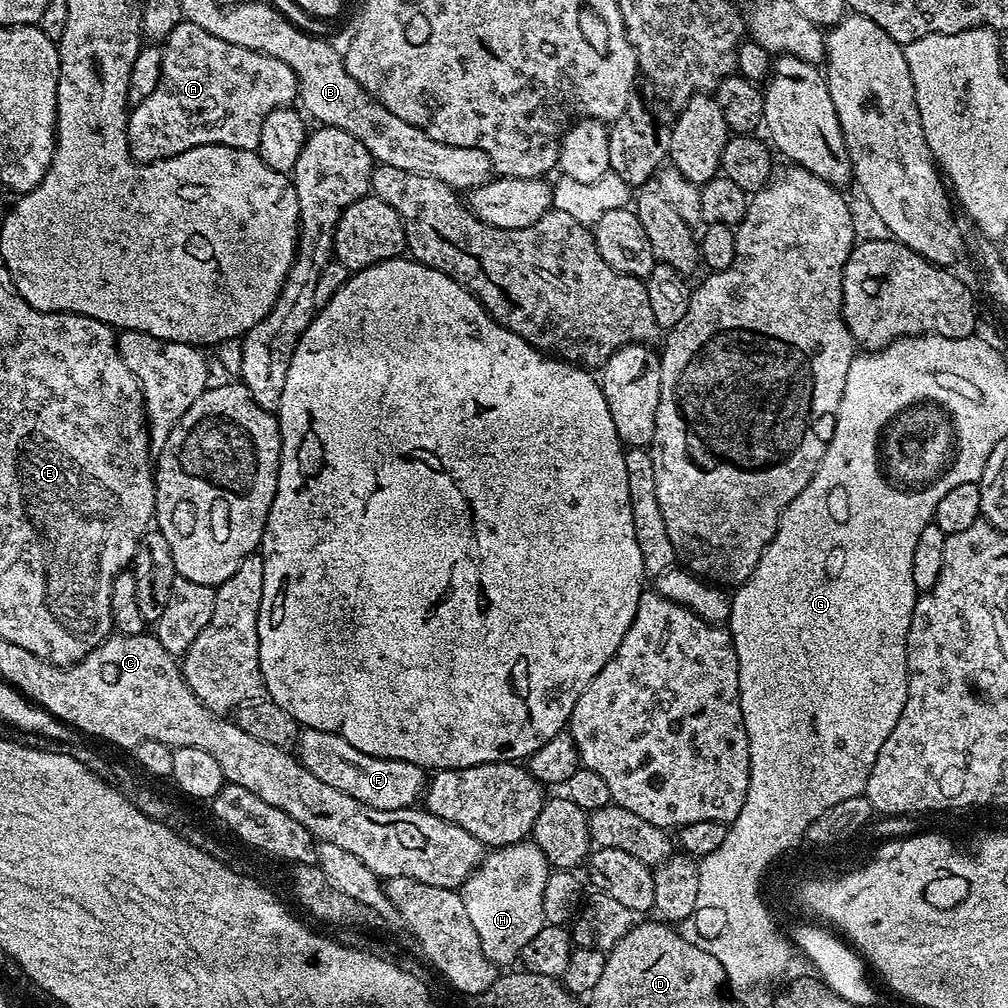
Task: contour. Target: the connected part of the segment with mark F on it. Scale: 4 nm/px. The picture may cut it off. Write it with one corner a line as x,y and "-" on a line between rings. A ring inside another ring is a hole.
304,728
298,736
299,748
298,759
306,766
306,770
310,770
310,774
342,790
342,794
350,794
350,798
358,798
358,802
374,806
374,810
411,808
426,791
425,769
414,762
362,754
362,750
354,750
346,738
333,732

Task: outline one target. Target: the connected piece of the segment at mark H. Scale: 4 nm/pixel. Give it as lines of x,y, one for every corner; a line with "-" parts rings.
521,842
491,849
481,859
480,864
468,875
466,882
461,884
458,891
462,902
466,906
466,918
474,925
474,931
478,933
478,942
482,942
482,950
486,958
497,966
515,961
520,955
522,946
538,934
545,925
543,916
543,891
546,887
546,880
550,873
548,855
540,849
535,842

